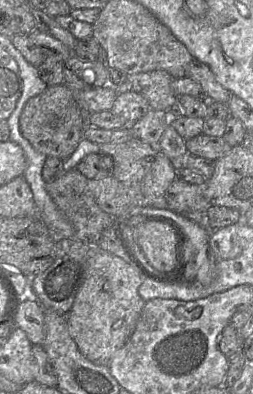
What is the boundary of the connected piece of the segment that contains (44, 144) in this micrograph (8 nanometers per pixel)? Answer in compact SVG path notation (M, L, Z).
M65 84L48 86L42 93L30 98L20 116L20 132L31 143L32 147L44 156L68 158L77 148L85 130L84 110L76 101L76 93Z

